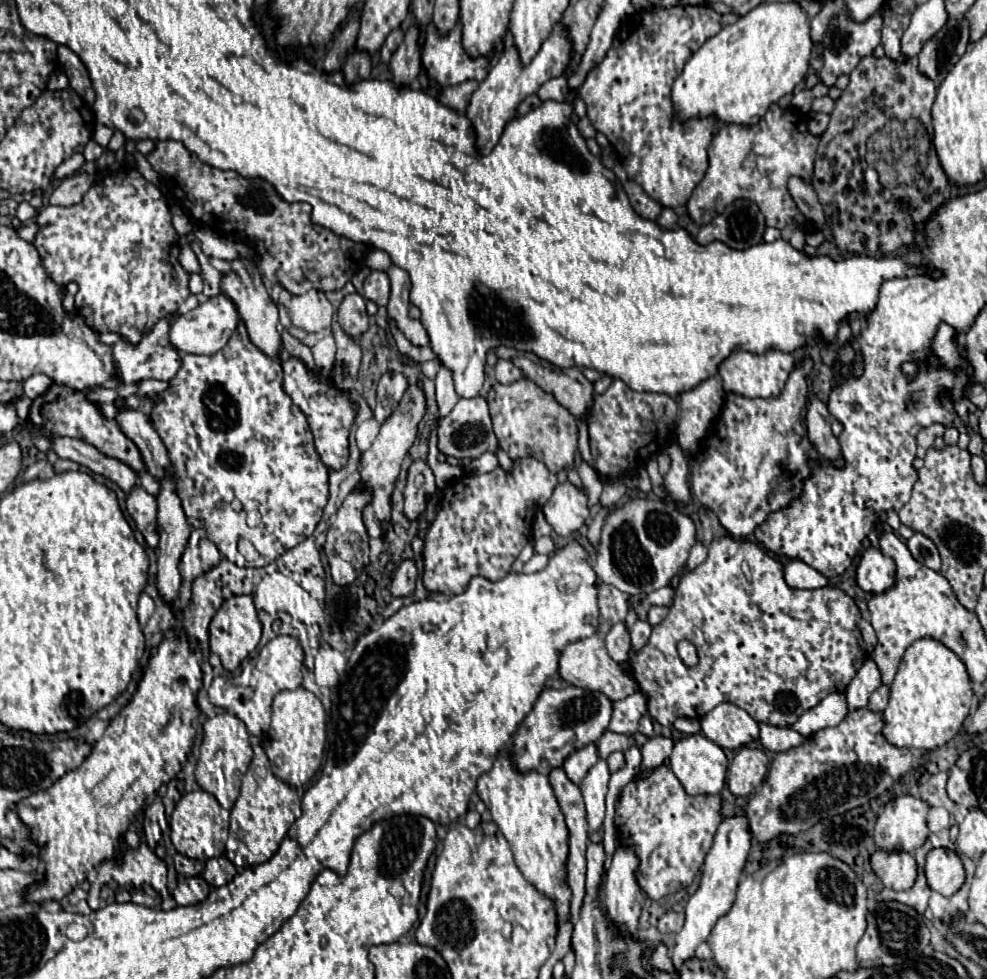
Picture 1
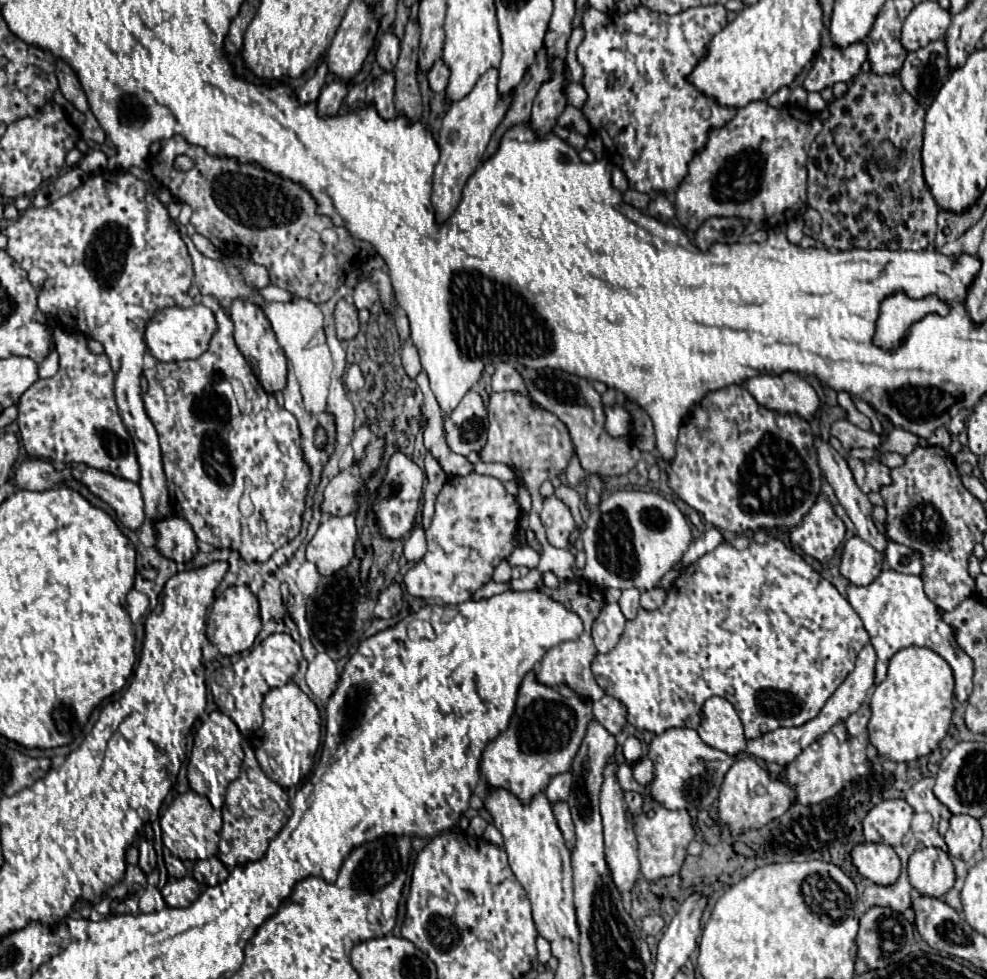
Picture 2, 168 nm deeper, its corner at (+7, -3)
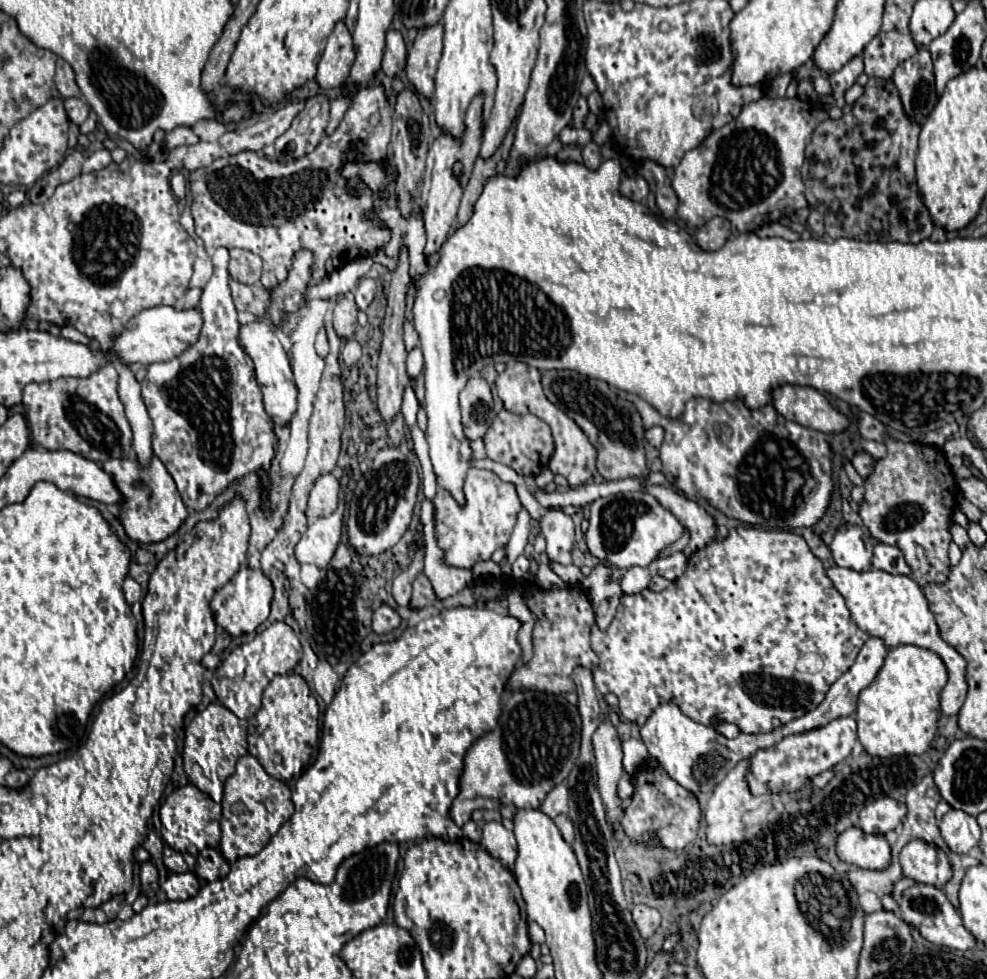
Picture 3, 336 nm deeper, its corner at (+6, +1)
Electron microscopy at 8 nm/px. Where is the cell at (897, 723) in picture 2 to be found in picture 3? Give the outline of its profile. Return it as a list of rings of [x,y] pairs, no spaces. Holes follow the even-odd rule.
[[[896,646],[888,650],[882,670],[858,696],[858,738],[870,756],[922,754],[938,732],[940,692],[948,682],[942,658],[920,646]]]

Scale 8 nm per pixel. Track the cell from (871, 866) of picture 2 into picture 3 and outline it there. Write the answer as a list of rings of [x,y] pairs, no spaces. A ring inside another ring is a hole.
[[[848,828],[838,836],[836,852],[840,860],[866,870],[886,870],[890,866],[890,844],[880,834],[864,834],[860,828]]]

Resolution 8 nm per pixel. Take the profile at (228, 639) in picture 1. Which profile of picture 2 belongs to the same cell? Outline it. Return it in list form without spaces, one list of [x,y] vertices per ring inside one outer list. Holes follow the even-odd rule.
[[[245,584],[229,586],[215,598],[209,620],[207,620],[207,634],[223,656],[233,656],[237,652],[251,648],[259,630],[261,630],[259,602],[257,602],[257,596],[249,590],[249,586],[245,586]]]

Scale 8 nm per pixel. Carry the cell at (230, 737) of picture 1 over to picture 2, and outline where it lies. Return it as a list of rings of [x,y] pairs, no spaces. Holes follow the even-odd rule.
[[[215,710],[207,716],[207,720],[199,726],[193,738],[193,750],[187,766],[187,780],[191,790],[195,790],[201,796],[207,796],[209,802],[219,810],[223,806],[225,790],[229,782],[233,782],[239,776],[239,768],[243,762],[243,748],[241,748],[243,736],[237,728],[237,724],[225,716],[223,712]]]

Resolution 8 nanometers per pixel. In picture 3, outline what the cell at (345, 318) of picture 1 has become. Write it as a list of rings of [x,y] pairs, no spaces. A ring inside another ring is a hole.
[[[340,298],[336,308],[334,308],[334,330],[340,338],[352,338],[354,330],[356,330],[356,314],[358,314],[358,306],[348,300],[348,298]]]

